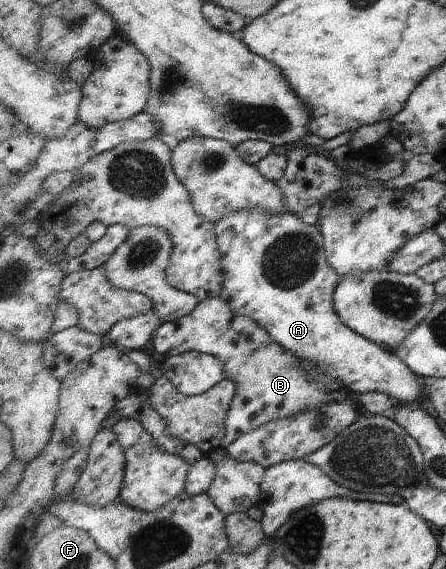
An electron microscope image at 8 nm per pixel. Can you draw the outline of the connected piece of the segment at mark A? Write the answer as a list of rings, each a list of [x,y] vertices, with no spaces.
[[[237,211],[222,218],[218,223],[215,223],[216,237],[218,246],[220,247],[222,274],[224,278],[224,289],[219,295],[225,299],[225,302],[232,306],[232,309],[241,316],[253,319],[257,324],[265,327],[268,333],[276,340],[286,351],[293,353],[298,359],[312,363],[318,367],[325,375],[333,377],[339,381],[343,389],[348,392],[358,392],[360,394],[368,392],[387,393],[396,400],[397,405],[405,404],[407,402],[415,402],[421,394],[424,394],[424,384],[420,382],[421,377],[414,373],[408,364],[405,364],[397,355],[389,352],[389,350],[379,346],[377,343],[365,338],[357,331],[350,329],[344,321],[340,318],[340,314],[336,311],[334,305],[335,291],[338,282],[342,279],[340,274],[329,264],[326,257],[326,250],[324,247],[324,234],[321,232],[319,226],[311,225],[309,221],[304,221],[303,218],[297,217],[295,213],[285,213],[281,215],[271,215],[263,211]]]

